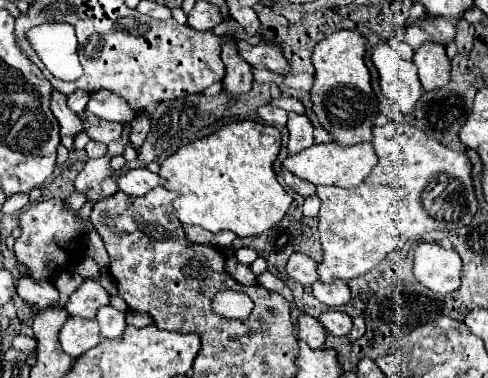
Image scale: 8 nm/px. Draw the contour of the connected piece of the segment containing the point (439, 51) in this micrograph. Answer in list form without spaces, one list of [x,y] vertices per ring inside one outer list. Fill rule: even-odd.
[[[427,43],[421,51],[415,51],[413,63],[419,69],[419,81],[425,91],[433,91],[449,85],[451,61],[445,53],[445,47],[439,43]]]

